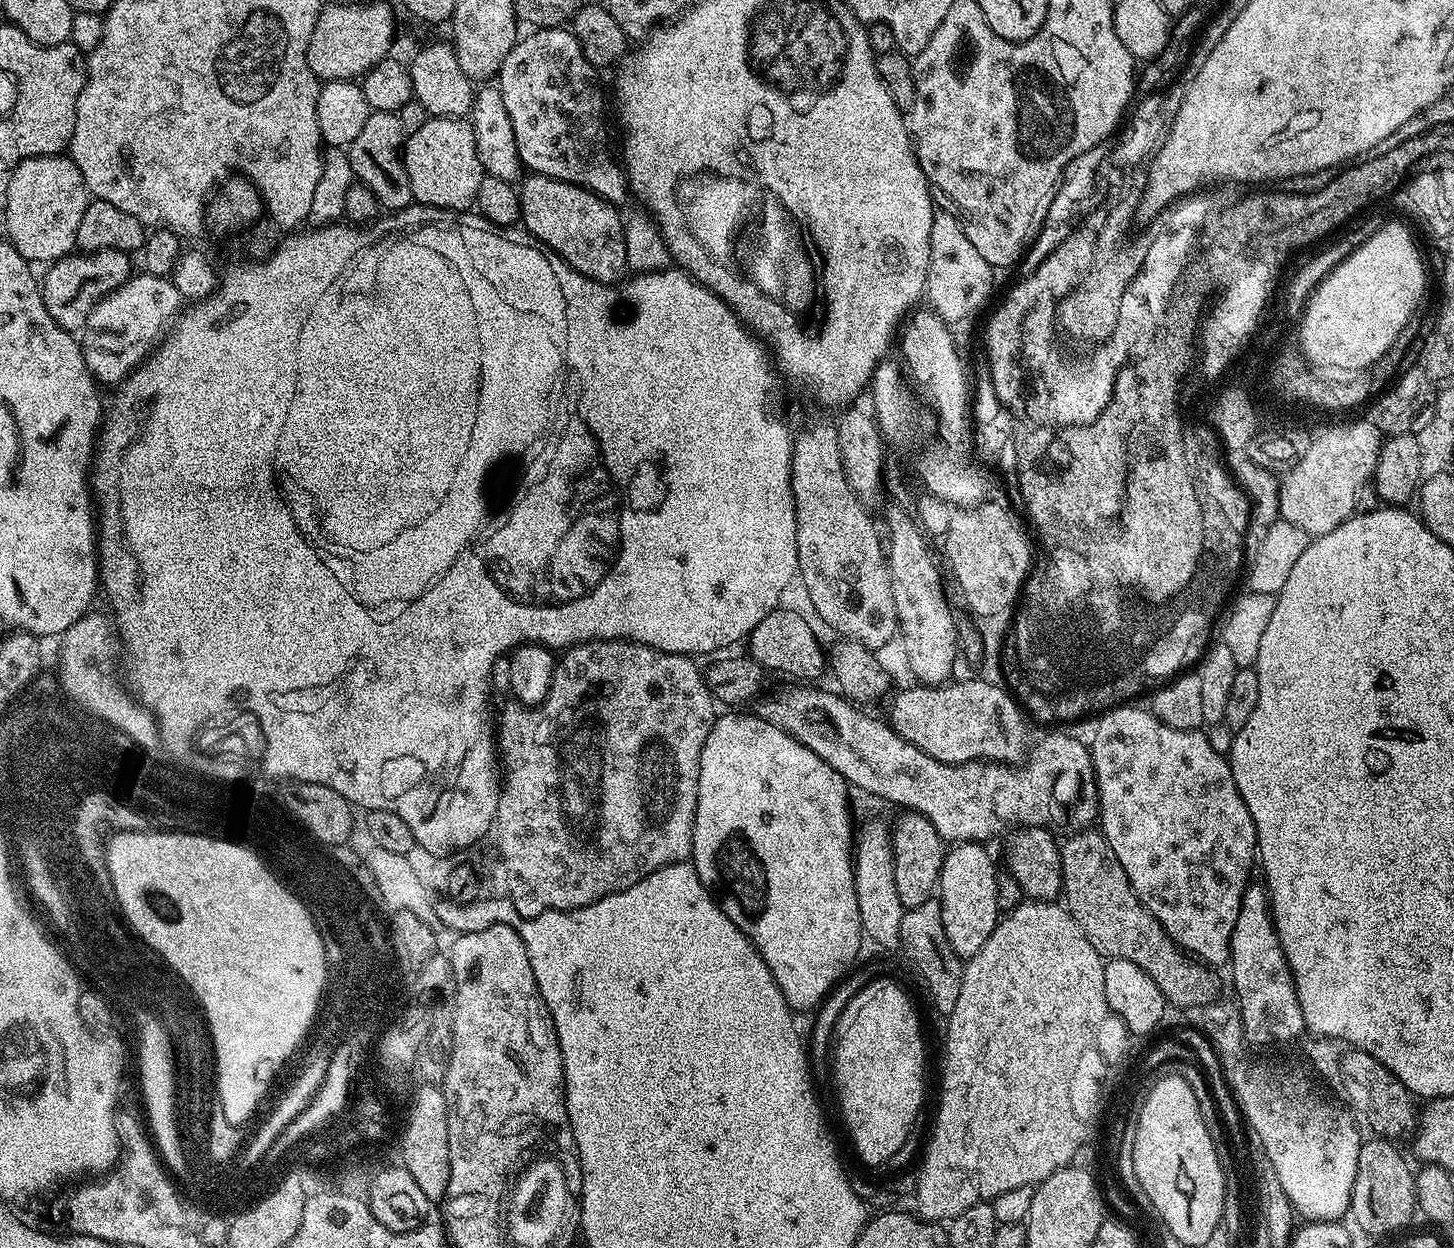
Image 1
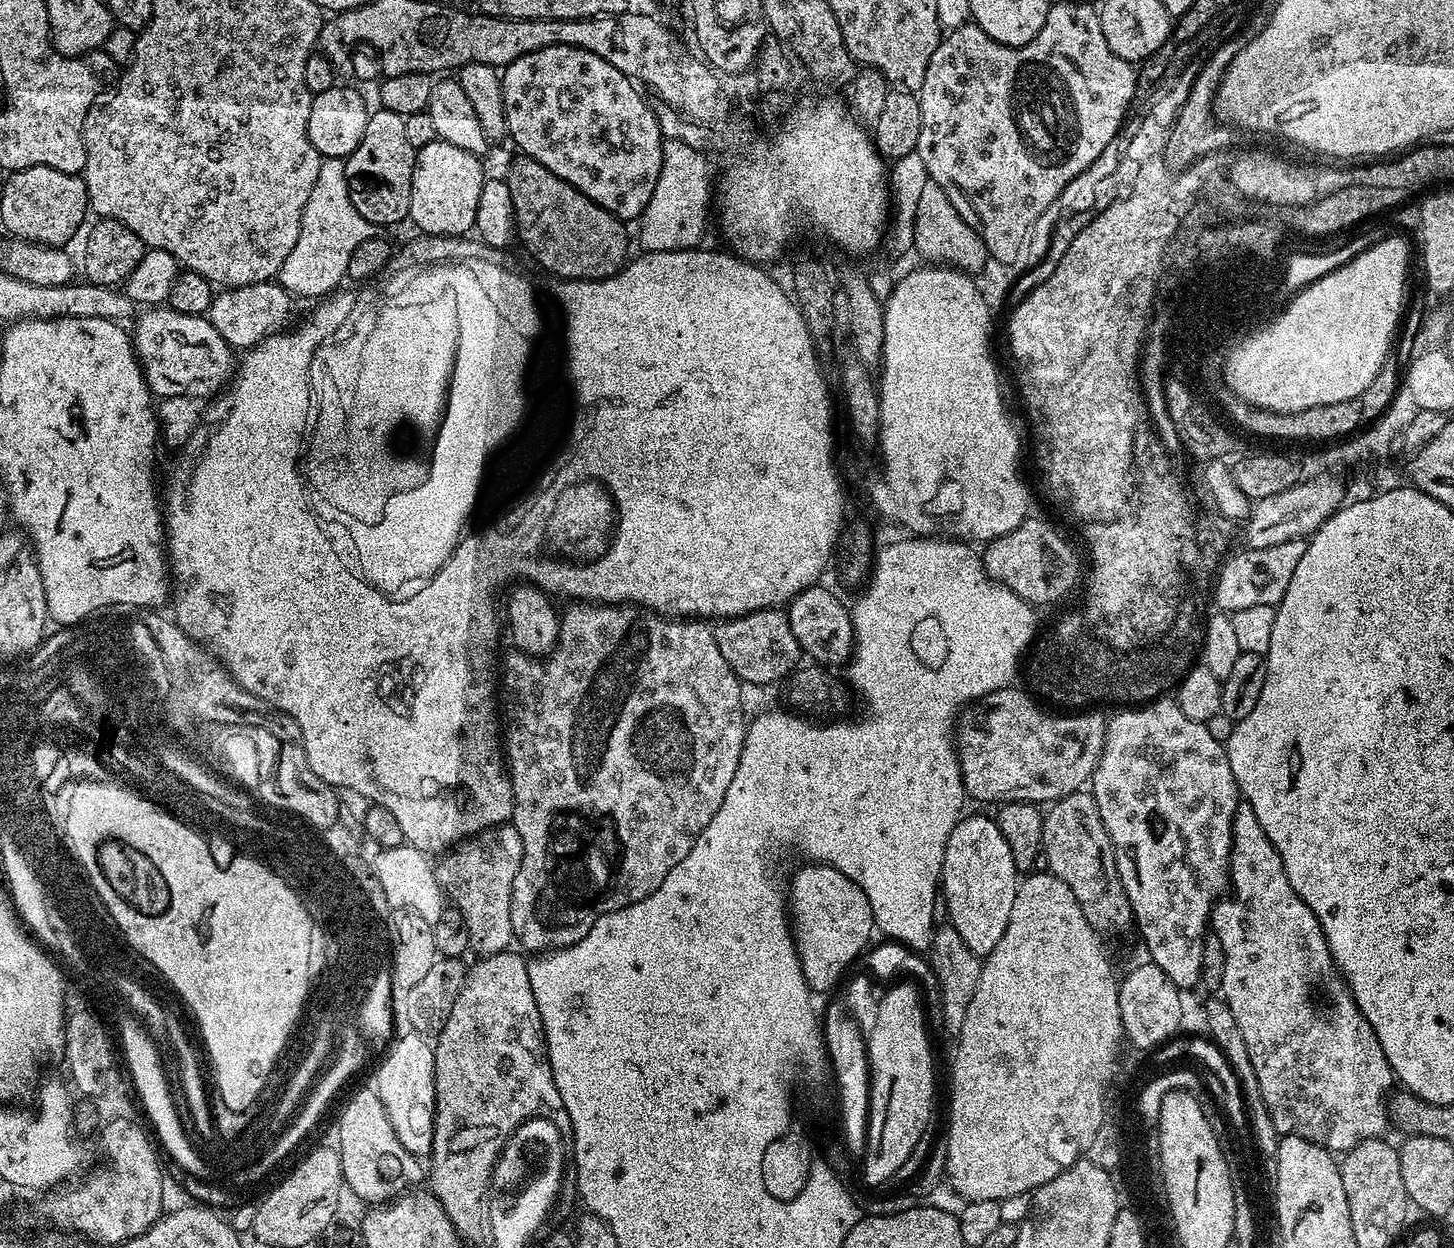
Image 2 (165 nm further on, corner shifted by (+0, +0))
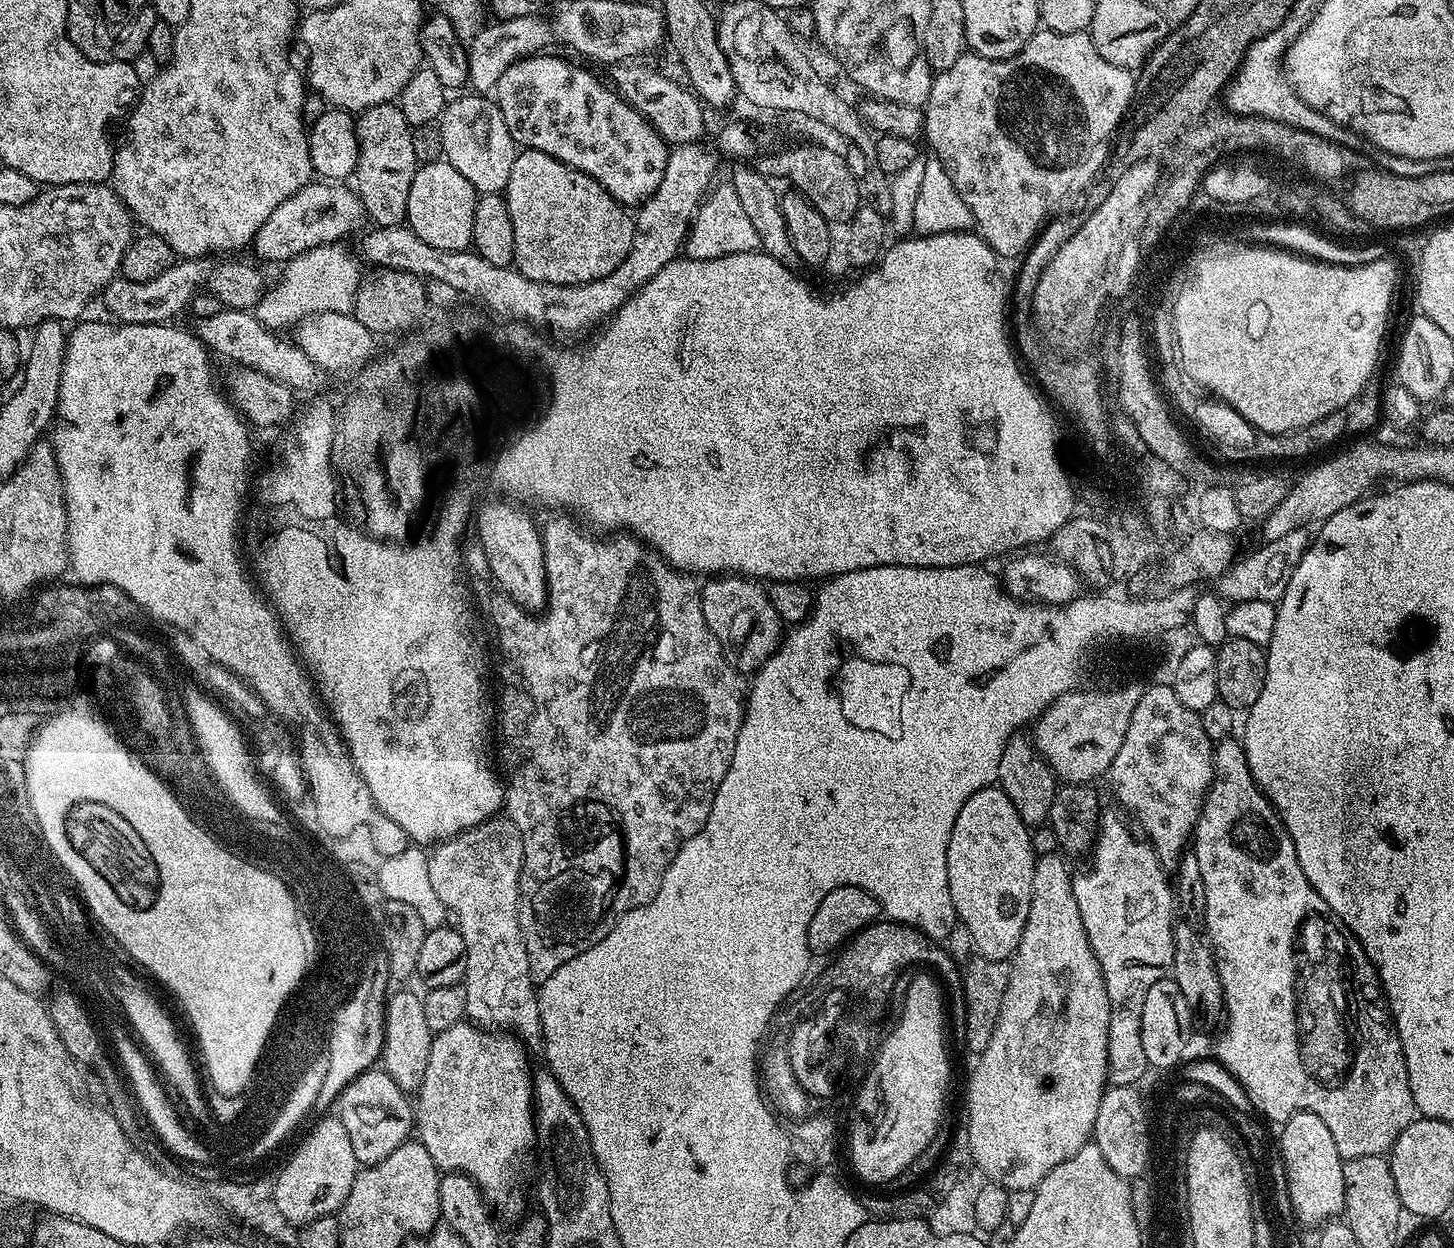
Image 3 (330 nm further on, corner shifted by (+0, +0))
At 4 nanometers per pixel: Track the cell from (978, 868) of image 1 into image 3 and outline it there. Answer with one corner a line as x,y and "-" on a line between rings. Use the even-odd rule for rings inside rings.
993,786
978,790
974,794
970,794
970,798
966,798
966,806
962,806
962,810
958,810
958,818
954,822
954,830
950,834
950,846
946,850
946,878
950,878
950,898
954,902
956,919
966,926
966,930
970,930
973,949
988,960
1008,960
1016,952
1018,942
1022,938
1026,914
1030,912
1034,866
1038,859
1038,852
1032,849
1032,836
1028,832
1031,832
1029,825
1024,824
1018,810
1014,810
1014,802
1010,802
1010,798
1006,798
1006,794
999,786

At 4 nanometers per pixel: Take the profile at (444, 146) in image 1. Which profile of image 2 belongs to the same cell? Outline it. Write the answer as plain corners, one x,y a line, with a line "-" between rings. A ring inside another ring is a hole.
436,139
416,149
408,220
416,223
424,231
421,233
425,237
464,238
475,229
478,194
482,194
486,179
486,173
480,163
481,157
458,146
450,146
450,142
445,140

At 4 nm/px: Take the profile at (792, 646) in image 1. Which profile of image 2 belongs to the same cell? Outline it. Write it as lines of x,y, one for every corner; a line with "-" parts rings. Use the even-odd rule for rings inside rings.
779,607
729,616
717,624
720,625
715,625
714,631
718,650
722,650
722,658
726,658
732,673
745,685
772,684
787,677
801,663
800,644
794,638
794,630
790,630
787,615

